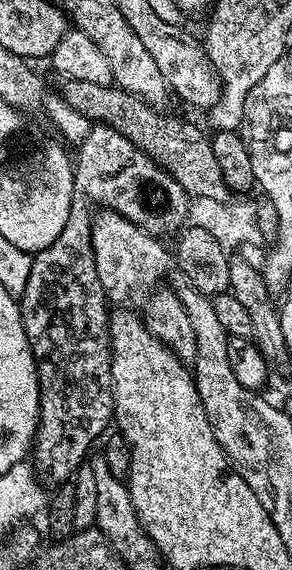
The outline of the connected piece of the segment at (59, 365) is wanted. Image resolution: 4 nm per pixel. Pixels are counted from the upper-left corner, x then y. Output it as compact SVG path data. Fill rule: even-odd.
M93 123L84 141L75 149L70 218L66 218L62 234L58 234L58 238L54 238L54 242L50 242L46 250L33 255L30 282L26 282L26 290L18 297L22 326L26 330L32 356L36 359L36 373L40 379L40 421L36 427L36 439L30 456L37 473L45 481L71 481L77 468L85 463L89 455L88 447L109 431L108 424L110 428L116 414L116 399L112 393L112 338L108 335L110 308L107 308L109 305L106 303L106 293L94 266L94 208L91 208L91 204L100 204L96 206L122 214L142 226L142 230L157 238L164 238L167 237L167 232L174 234L185 227L188 203L188 193L169 172L165 172L150 159L130 138L106 124Z

